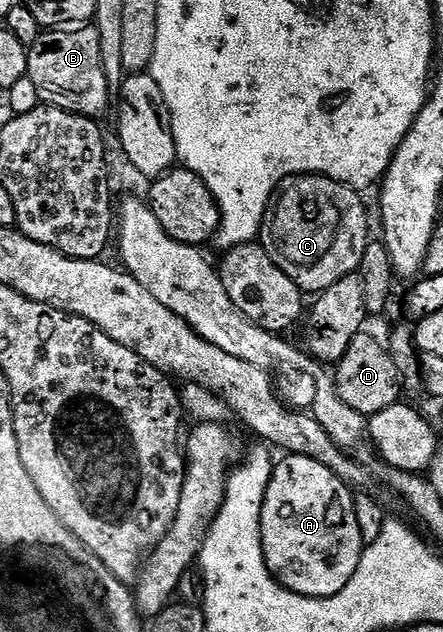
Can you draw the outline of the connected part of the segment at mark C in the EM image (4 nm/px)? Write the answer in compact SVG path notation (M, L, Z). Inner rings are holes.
M287 176L276 188L258 243L301 292L319 294L334 286L338 278L359 273L362 254L370 243L368 212L360 196L357 189L325 176Z

